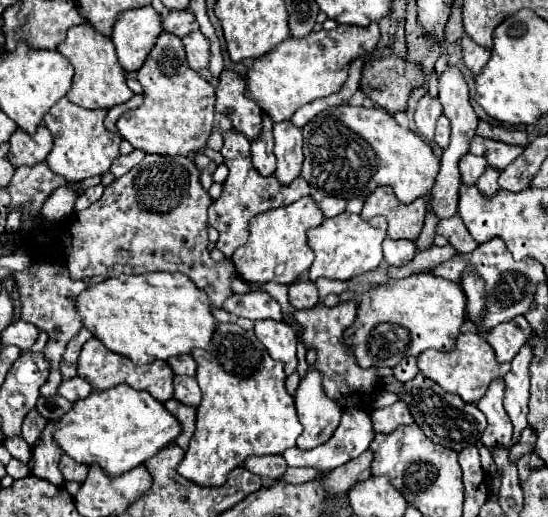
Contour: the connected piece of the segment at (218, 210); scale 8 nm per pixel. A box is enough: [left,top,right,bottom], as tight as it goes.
[209,131,311,257]

